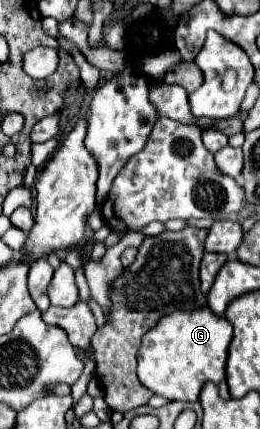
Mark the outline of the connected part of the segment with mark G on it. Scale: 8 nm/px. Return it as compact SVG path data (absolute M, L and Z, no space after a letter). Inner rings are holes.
M209 308L193 312L173 312L159 320L159 324L143 336L139 348L137 376L145 388L167 400L197 402L199 392L207 382L219 386L221 396L227 400L229 390L225 382L227 348L233 338L233 326L227 318L213 314Z

